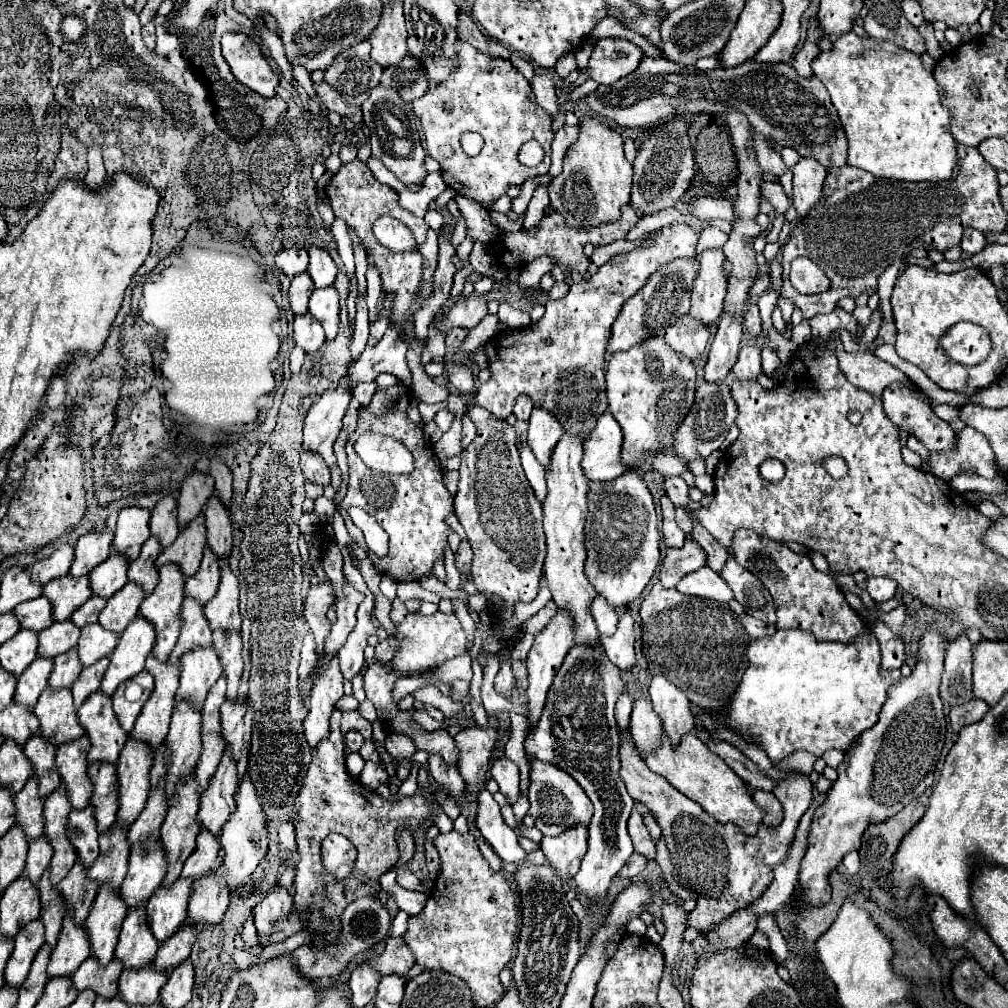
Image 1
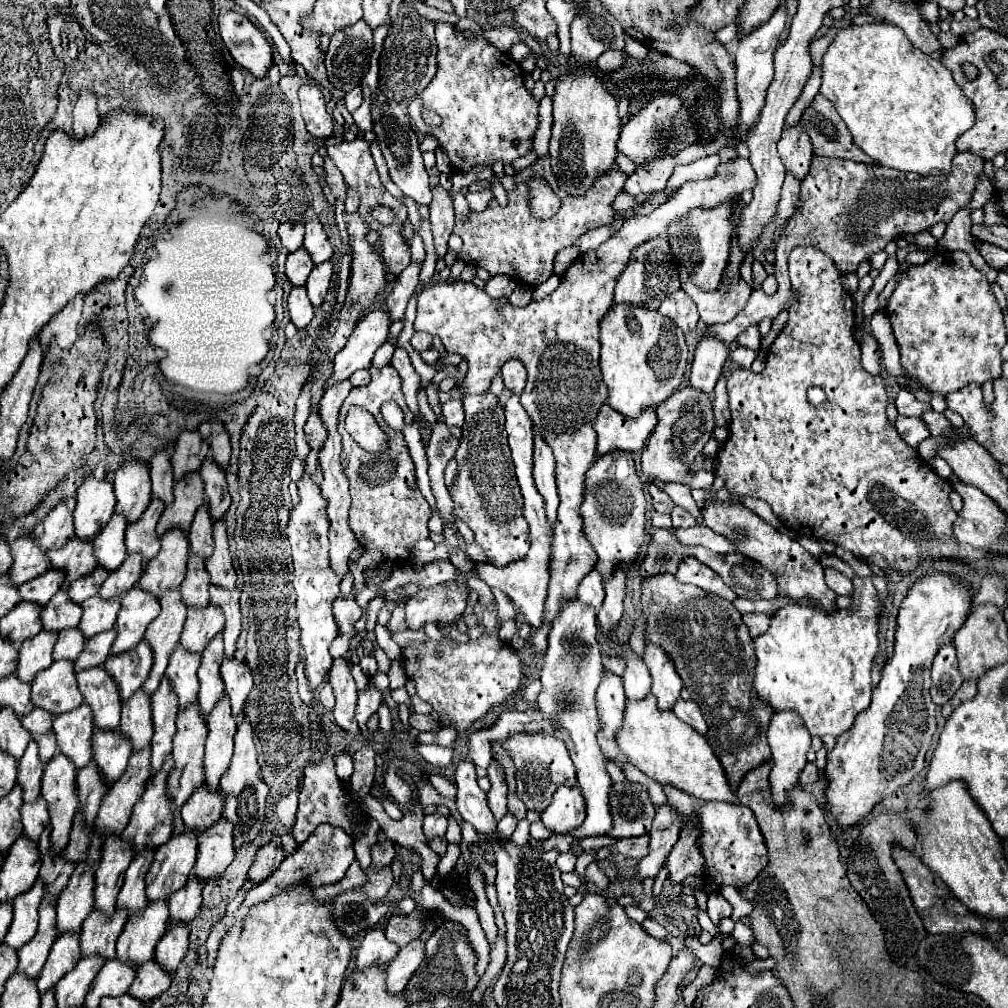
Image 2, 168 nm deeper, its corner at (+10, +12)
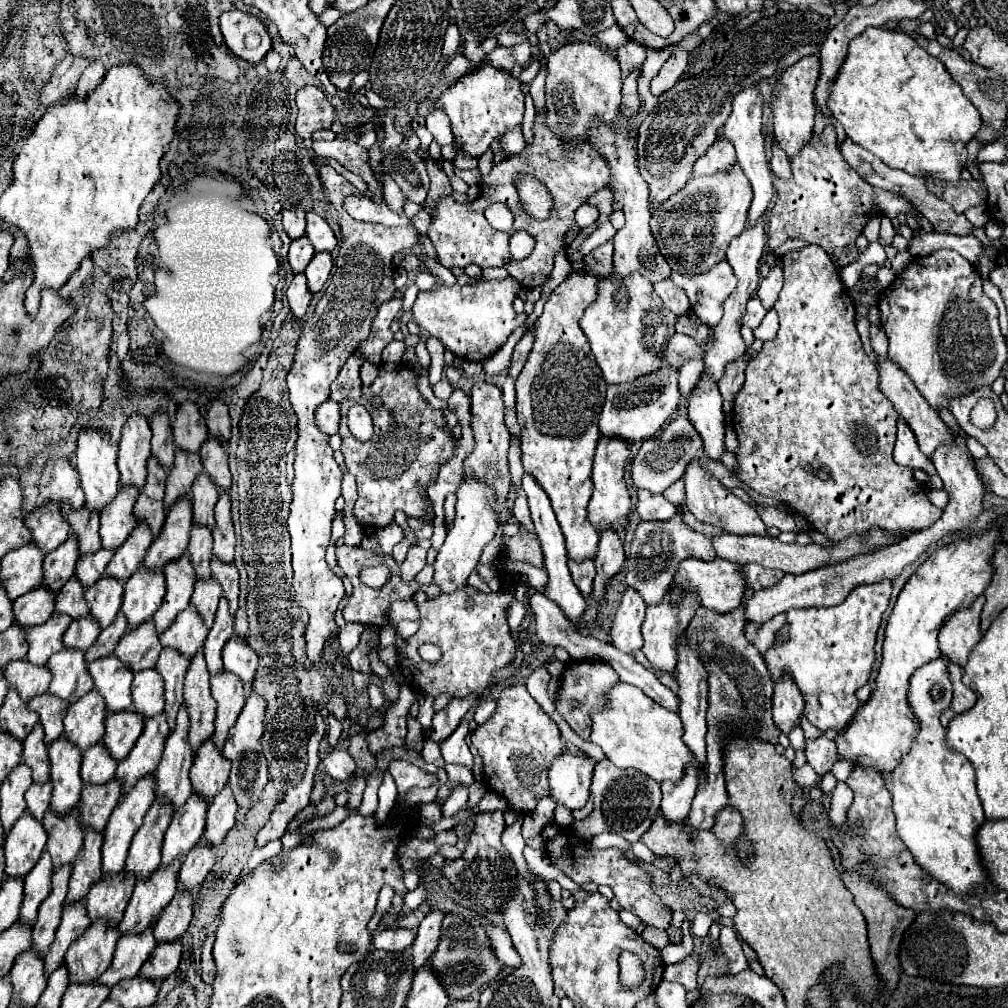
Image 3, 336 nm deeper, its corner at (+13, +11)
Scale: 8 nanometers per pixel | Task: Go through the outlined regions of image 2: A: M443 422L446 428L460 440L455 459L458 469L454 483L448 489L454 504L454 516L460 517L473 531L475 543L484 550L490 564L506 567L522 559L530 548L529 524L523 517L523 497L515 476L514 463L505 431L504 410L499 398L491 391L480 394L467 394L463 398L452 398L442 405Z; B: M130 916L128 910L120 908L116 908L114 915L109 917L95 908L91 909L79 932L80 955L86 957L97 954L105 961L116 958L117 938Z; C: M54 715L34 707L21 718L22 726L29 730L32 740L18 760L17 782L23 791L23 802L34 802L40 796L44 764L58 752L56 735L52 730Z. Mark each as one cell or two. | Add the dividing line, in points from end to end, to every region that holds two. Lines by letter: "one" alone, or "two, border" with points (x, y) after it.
A: two, border (462, 398), (461, 402), (465, 416), (460, 439)
B: one
C: two, border (32, 740), (35, 741), (38, 747), (38, 756), (44, 763)

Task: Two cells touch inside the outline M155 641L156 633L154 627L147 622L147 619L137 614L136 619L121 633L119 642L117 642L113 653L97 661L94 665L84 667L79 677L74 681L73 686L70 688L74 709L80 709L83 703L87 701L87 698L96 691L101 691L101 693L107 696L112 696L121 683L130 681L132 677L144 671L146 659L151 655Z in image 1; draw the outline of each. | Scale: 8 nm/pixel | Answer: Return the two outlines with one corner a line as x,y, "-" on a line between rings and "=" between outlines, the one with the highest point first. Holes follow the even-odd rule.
137,614
136,619
121,633
113,653
108,655
109,666
100,682
101,693
112,696
121,683
144,671
155,641
154,627
=
104,657
94,665
84,667
81,671
81,674
70,688
75,710
80,709
90,695
100,691
100,682
108,666
109,659

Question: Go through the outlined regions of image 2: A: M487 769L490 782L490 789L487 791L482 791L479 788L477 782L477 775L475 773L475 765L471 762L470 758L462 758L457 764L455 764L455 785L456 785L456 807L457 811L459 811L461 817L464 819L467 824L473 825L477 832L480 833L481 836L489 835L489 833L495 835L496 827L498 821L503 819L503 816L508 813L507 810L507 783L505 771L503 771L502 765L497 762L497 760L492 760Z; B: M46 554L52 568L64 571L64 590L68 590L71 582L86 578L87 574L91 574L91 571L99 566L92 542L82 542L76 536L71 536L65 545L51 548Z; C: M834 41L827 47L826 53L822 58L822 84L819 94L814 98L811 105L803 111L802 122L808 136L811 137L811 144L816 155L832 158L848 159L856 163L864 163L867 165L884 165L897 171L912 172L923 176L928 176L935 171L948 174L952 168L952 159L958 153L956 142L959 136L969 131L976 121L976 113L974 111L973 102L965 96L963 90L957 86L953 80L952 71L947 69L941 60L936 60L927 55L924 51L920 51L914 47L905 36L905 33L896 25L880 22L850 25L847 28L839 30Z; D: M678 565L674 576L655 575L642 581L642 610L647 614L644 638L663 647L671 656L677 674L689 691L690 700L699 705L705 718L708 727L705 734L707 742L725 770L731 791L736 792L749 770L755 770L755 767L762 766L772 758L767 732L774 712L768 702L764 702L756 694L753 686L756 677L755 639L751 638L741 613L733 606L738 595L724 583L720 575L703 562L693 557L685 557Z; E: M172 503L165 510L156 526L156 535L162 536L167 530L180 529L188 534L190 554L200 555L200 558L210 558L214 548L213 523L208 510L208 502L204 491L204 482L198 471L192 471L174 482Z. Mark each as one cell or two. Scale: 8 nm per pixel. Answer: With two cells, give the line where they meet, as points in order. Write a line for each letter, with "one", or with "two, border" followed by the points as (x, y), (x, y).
A: two, border (486, 794), (488, 808), (497, 822)
B: one
C: two, border (819, 94), (832, 105), (846, 125), (852, 140), (878, 163)
D: two, border (673, 576), (680, 582), (695, 584), (732, 603)
E: two, border (206, 501), (195, 511), (187, 533)

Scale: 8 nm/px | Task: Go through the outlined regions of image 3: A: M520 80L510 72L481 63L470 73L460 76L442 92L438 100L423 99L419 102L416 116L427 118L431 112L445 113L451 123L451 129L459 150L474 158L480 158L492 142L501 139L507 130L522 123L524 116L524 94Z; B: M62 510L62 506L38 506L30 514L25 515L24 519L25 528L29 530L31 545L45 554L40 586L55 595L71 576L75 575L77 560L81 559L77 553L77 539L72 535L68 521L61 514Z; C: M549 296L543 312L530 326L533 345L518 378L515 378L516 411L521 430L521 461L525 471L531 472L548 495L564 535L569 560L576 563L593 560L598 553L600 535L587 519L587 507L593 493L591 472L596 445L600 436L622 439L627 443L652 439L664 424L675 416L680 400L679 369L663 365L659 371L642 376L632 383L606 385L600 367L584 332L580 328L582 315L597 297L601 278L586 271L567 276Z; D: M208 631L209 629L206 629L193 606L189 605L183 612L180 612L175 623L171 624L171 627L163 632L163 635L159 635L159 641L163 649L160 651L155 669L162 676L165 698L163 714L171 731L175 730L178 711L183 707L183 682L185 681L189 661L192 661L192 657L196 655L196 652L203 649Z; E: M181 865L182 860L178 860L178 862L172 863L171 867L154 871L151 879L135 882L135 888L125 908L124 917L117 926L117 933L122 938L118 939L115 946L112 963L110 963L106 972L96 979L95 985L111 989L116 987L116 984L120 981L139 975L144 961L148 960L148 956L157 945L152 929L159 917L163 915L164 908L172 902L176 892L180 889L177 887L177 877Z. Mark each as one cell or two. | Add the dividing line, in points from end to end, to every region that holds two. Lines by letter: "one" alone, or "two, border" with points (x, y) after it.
A: one
B: two, border (71, 533), (59, 546), (45, 555)
C: two, border (607, 385), (604, 402), (597, 421), (598, 431), (601, 434)
D: two, border (163, 649), (177, 650), (188, 661)
E: two, border (151, 930), (149, 929), (142, 934), (124, 934), (122, 936)

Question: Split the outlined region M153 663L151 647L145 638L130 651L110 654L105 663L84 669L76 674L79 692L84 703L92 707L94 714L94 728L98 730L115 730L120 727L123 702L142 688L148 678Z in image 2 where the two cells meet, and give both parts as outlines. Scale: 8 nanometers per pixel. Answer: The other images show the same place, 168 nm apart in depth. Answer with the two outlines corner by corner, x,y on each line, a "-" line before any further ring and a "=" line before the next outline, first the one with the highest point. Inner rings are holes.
144,638
130,651
108,655
102,666
116,681
121,700
125,702
145,684
152,663
152,650
=
102,665
84,669
76,674
84,703
92,707
94,728
115,730
120,727
123,702
118,685

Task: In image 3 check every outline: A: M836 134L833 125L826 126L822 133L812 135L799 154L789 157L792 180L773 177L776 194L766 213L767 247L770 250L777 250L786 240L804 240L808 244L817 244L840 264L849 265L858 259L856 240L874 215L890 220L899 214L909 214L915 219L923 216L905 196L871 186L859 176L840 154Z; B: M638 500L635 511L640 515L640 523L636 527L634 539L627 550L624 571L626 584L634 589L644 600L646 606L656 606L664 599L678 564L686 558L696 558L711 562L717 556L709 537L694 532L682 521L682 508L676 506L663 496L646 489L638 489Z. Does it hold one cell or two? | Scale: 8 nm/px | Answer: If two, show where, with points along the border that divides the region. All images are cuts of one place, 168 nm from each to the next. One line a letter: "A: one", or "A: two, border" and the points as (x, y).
A: one
B: two, border (679, 508), (669, 519), (663, 521), (642, 521)

